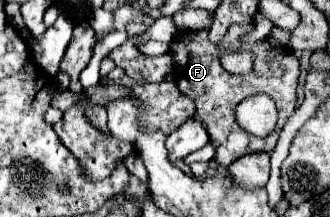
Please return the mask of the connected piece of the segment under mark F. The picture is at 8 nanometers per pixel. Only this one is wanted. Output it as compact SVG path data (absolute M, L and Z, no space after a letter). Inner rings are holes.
M231 26L229 32L225 34L225 38L219 44L211 44L207 38L207 30L201 32L183 32L175 38L173 42L173 58L175 58L175 82L179 86L179 90L183 94L187 94L193 102L195 102L195 116L197 120L201 120L207 126L207 132L211 134L211 142L215 144L215 162L221 166L229 166L231 162L235 162L237 158L241 158L243 154L249 152L271 152L277 144L279 132L285 124L285 120L293 114L295 110L295 88L297 88L297 76L299 76L299 62L293 56L293 52L289 50L279 50L277 56L271 58L263 58L267 46L265 42L257 42L249 48L249 52L253 54L253 70L247 74L231 74L221 66L221 54L223 52L241 52L237 50L239 46L239 38L243 34L247 34L251 30L251 26ZM249 94L269 94L275 102L277 102L277 110L279 110L279 122L275 126L275 130L267 136L267 138L253 138L251 134L247 134L245 130L239 128L239 124L235 122L235 106Z

